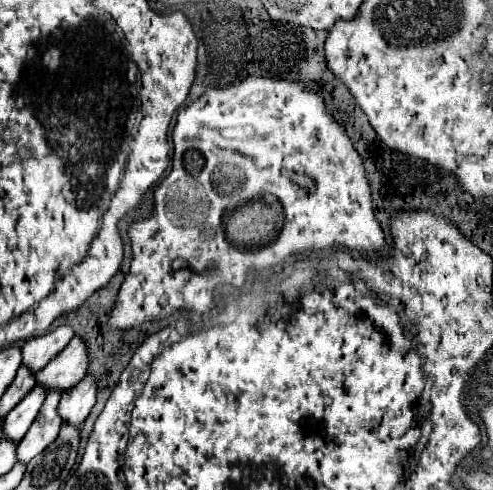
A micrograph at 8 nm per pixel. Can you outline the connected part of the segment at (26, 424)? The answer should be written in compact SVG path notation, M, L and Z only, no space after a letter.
M37 383L17 405L13 411L7 413L5 417L5 425L3 425L3 435L13 439L13 441L21 441L23 435L29 431L33 419L37 417L43 401L47 397L47 391L41 383Z

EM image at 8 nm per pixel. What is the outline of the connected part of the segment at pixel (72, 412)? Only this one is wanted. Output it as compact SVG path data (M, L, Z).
M85 375L73 389L61 395L59 413L67 423L79 427L93 409L95 399L97 399L97 379L93 375Z

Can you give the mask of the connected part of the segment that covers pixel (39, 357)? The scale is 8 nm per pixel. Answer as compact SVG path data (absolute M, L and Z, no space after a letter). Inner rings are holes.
M63 323L51 333L29 339L21 349L23 365L27 365L31 371L43 369L57 353L61 353L67 347L67 343L71 341L73 335L75 335L73 327L69 323Z

